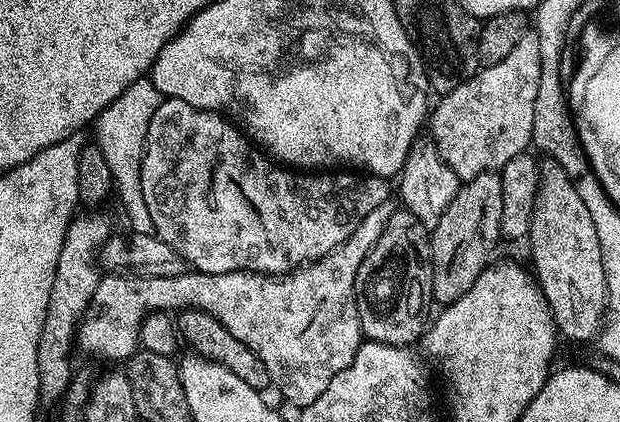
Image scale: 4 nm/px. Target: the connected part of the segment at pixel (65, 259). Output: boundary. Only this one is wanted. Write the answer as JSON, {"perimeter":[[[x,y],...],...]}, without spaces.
{"perimeter":[[[97,208],[90,209],[89,214],[78,213],[70,222],[67,228],[67,236],[63,236],[63,248],[59,252],[59,260],[55,268],[55,280],[51,284],[51,296],[47,304],[47,316],[43,320],[43,332],[39,336],[39,388],[41,389],[42,399],[47,403],[64,399],[65,389],[69,387],[75,375],[73,368],[73,350],[77,341],[77,327],[80,326],[85,318],[85,313],[89,307],[89,301],[95,296],[95,288],[101,283],[103,277],[99,269],[99,255],[101,246],[114,233],[115,226],[109,223],[109,218],[105,214],[100,214]]]}

